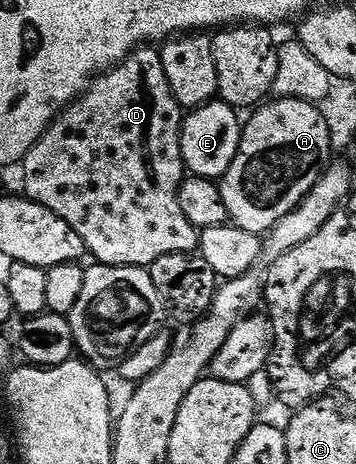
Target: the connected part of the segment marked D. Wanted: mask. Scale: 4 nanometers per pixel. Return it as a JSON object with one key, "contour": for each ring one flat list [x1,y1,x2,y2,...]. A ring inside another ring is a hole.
{"contour":[[143,45,122,60,117,67,97,76,94,82,55,118,50,127,42,134,38,144,27,153,24,160,26,167,25,198,34,203,44,205,44,209,52,209,56,217,68,221,76,233,80,233,80,241,84,241,87,252,95,255,97,262,104,267,144,267,149,268,160,257,165,255,184,255,199,250,199,228,193,227,184,217,184,209,180,209,178,190,182,188,182,180,187,174,185,163,182,162,182,124,184,122,184,108,178,104,172,93,172,85,168,85,168,77,164,73,162,53,157,46]]}

